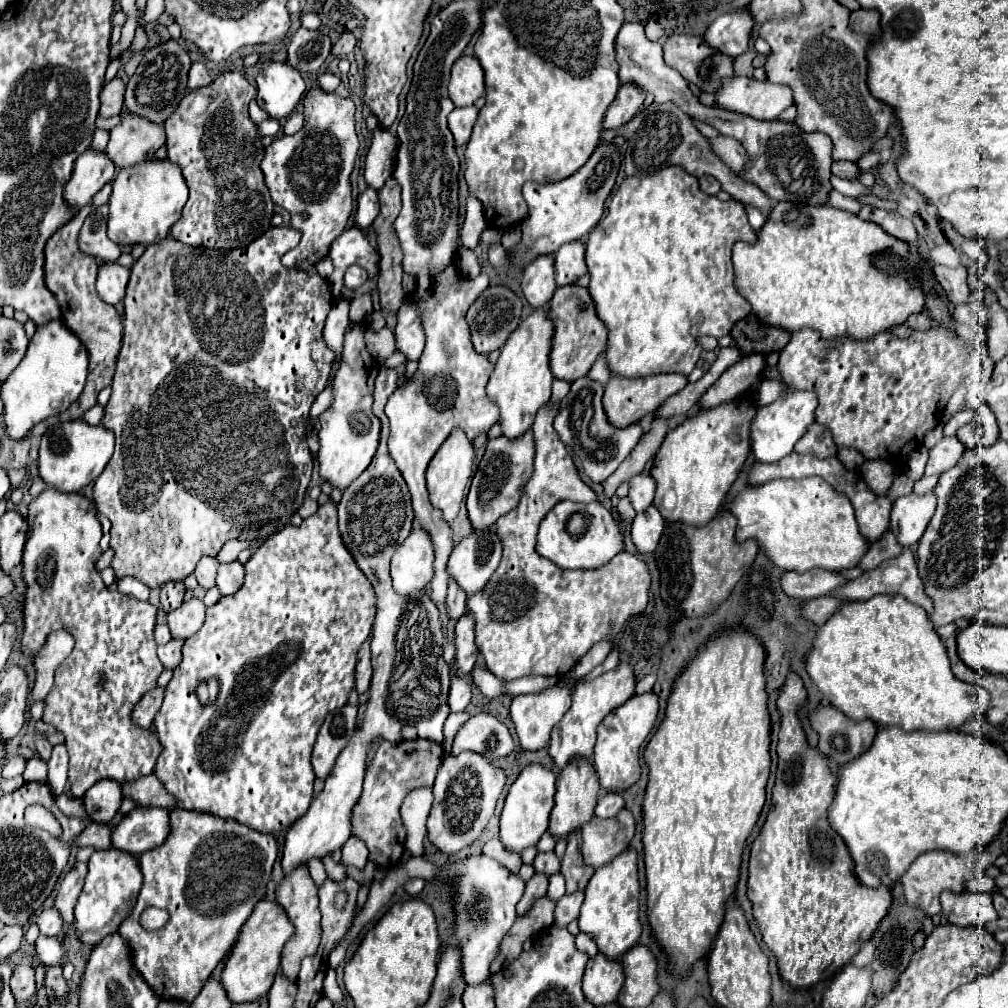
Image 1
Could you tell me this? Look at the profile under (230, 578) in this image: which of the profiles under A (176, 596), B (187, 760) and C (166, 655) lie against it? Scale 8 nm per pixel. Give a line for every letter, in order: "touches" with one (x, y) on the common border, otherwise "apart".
A: apart
B: touches (241, 585)
C: apart

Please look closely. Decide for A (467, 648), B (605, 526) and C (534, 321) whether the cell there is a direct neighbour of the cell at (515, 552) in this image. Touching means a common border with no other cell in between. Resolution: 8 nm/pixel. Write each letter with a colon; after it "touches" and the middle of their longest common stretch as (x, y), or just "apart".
A: touches (474, 632)
B: touches (551, 560)
C: touches (538, 411)

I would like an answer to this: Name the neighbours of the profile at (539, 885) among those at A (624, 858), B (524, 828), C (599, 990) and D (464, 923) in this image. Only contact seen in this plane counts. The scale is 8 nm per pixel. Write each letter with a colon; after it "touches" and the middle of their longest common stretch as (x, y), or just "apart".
A: apart
B: apart
C: apart
D: touches (520, 898)

